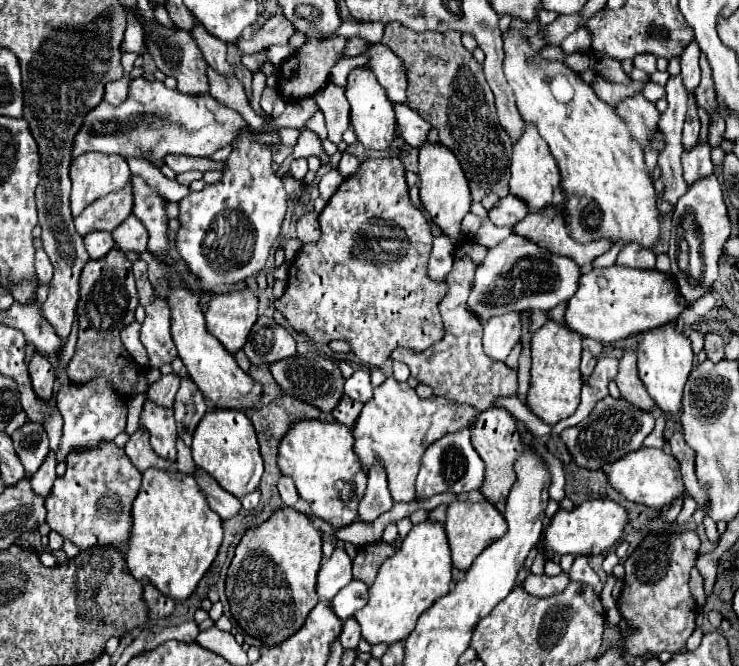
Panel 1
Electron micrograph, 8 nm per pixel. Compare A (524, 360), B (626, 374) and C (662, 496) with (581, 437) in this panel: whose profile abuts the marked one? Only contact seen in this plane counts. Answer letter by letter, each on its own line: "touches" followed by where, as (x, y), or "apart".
A: apart
B: touches (636, 405)
C: touches (623, 456)

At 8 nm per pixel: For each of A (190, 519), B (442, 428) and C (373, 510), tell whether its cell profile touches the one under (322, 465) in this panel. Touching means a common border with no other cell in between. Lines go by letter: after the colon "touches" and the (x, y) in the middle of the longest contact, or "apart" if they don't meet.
A: apart
B: touches (356, 452)
C: touches (362, 495)

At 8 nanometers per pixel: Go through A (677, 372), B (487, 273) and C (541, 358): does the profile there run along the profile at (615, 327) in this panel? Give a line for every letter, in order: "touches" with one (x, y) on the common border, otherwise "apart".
A: touches (657, 328)
B: touches (576, 287)
C: touches (573, 330)

